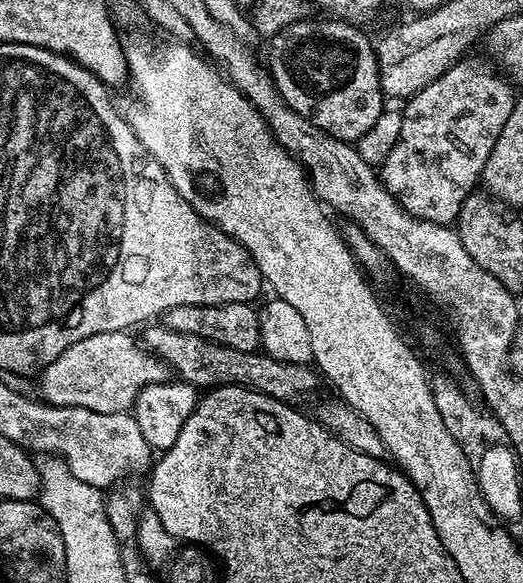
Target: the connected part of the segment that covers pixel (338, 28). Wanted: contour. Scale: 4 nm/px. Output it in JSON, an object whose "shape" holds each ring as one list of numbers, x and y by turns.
{"shape":[[303,18,276,33,269,41,268,71,274,79,276,90,284,102,296,110,296,114,312,121,321,132,327,132,332,138,357,142,364,134,368,134,368,130,372,130,376,118,380,118,384,111,384,97,378,77,378,53,372,40,358,29,361,27,345,21,327,21,313,24,309,18]]}

